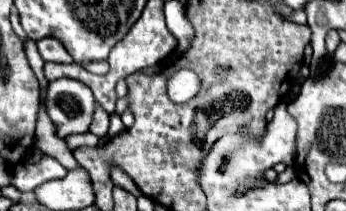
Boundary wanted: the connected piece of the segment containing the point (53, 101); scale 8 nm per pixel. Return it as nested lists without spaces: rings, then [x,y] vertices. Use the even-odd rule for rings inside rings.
[[[55,79],[47,89],[47,111],[57,125],[61,139],[87,133],[95,113],[95,99],[91,89],[75,79]]]

